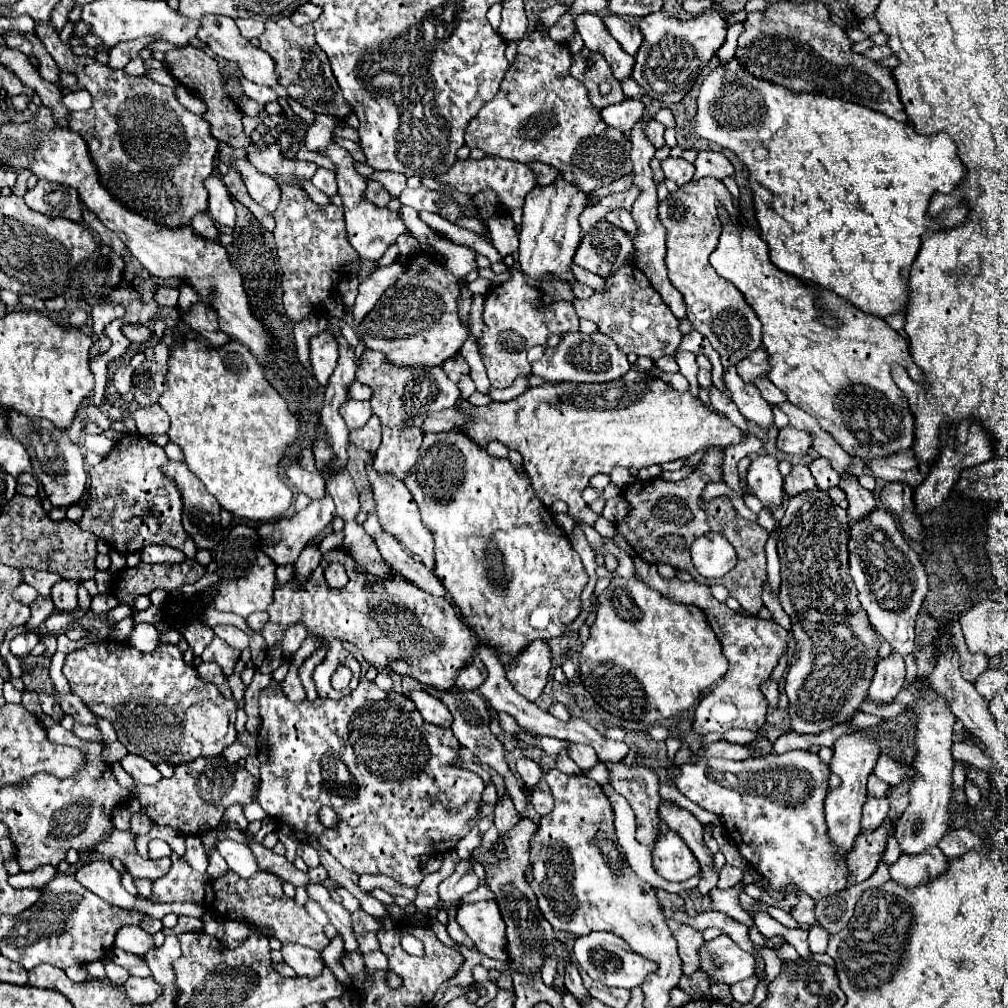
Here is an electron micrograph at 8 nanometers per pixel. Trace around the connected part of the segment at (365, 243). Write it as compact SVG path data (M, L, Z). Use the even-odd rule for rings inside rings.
M331 143L327 151L323 151L323 155L327 155L335 165L337 165L337 183L339 183L339 195L343 199L343 209L345 209L345 223L347 223L347 239L353 245L353 249L357 251L357 255L361 259L367 261L379 261L383 257L383 253L387 251L387 247L391 247L395 243L395 239L405 233L405 225L399 217L397 211L389 211L389 209L379 209L373 203L365 201L361 197L361 193L365 191L367 179L361 177L355 167L353 167L353 157L349 155L347 149L339 147L337 143Z

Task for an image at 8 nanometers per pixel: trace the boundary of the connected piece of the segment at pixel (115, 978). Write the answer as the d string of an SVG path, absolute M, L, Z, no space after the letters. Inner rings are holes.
M107 961L107 963L105 963L105 973L107 973L107 979L109 979L113 985L123 985L123 983L127 981L127 977L129 977L127 969L115 965L113 961Z

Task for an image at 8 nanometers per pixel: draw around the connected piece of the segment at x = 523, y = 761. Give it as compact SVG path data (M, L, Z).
M521 757L521 759L517 761L517 773L521 775L521 779L525 781L525 785L527 785L529 789L537 787L537 783L539 783L541 777L543 777L541 767L539 767L531 757Z

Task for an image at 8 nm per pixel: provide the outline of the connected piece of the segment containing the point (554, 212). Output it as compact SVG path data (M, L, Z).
M561 177L549 187L533 189L533 193L529 193L529 197L525 199L523 229L519 233L519 265L529 279L537 281L537 289L543 293L541 301L545 305L575 299L571 291L571 285L575 281L571 273L571 263L583 239L577 217L585 209L585 203L587 195Z

